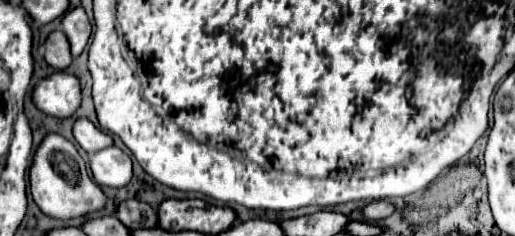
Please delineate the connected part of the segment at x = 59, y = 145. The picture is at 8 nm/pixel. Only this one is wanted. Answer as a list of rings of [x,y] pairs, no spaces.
[[[47,133],[33,153],[33,163],[29,167],[29,189],[33,201],[45,215],[55,219],[71,219],[105,205],[105,195],[101,187],[93,181],[85,161],[77,153],[75,145],[59,133]]]

